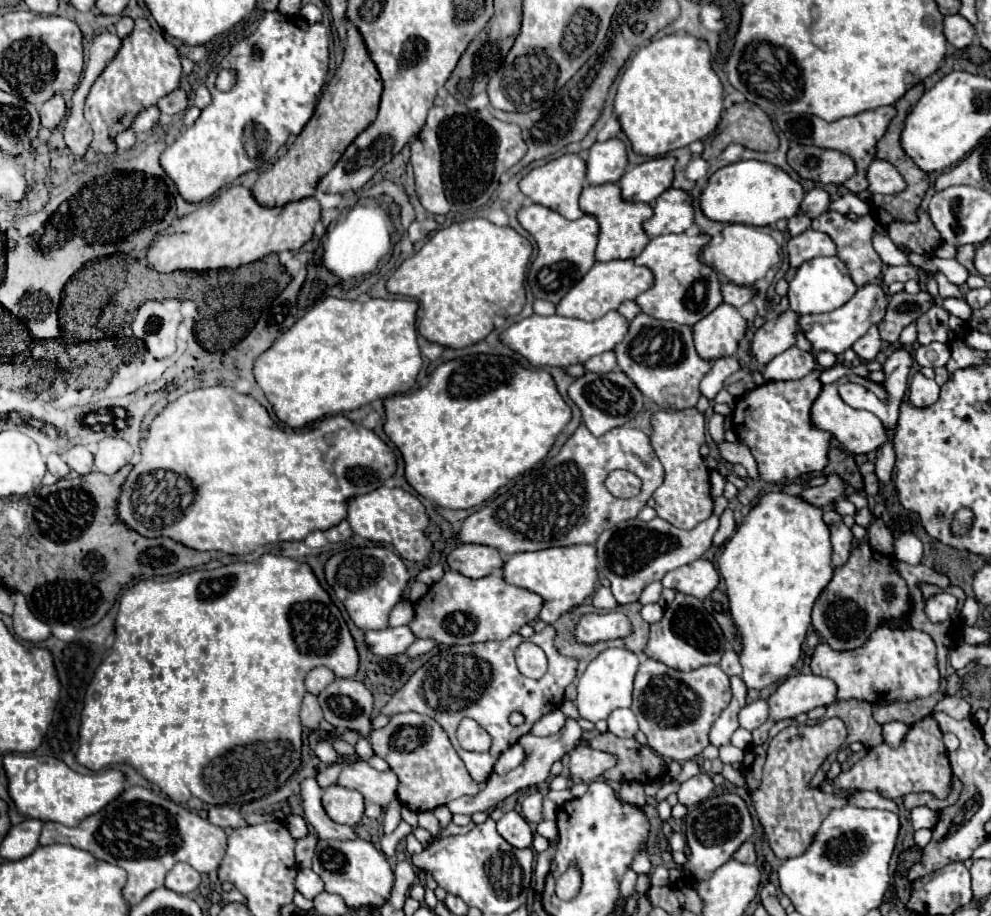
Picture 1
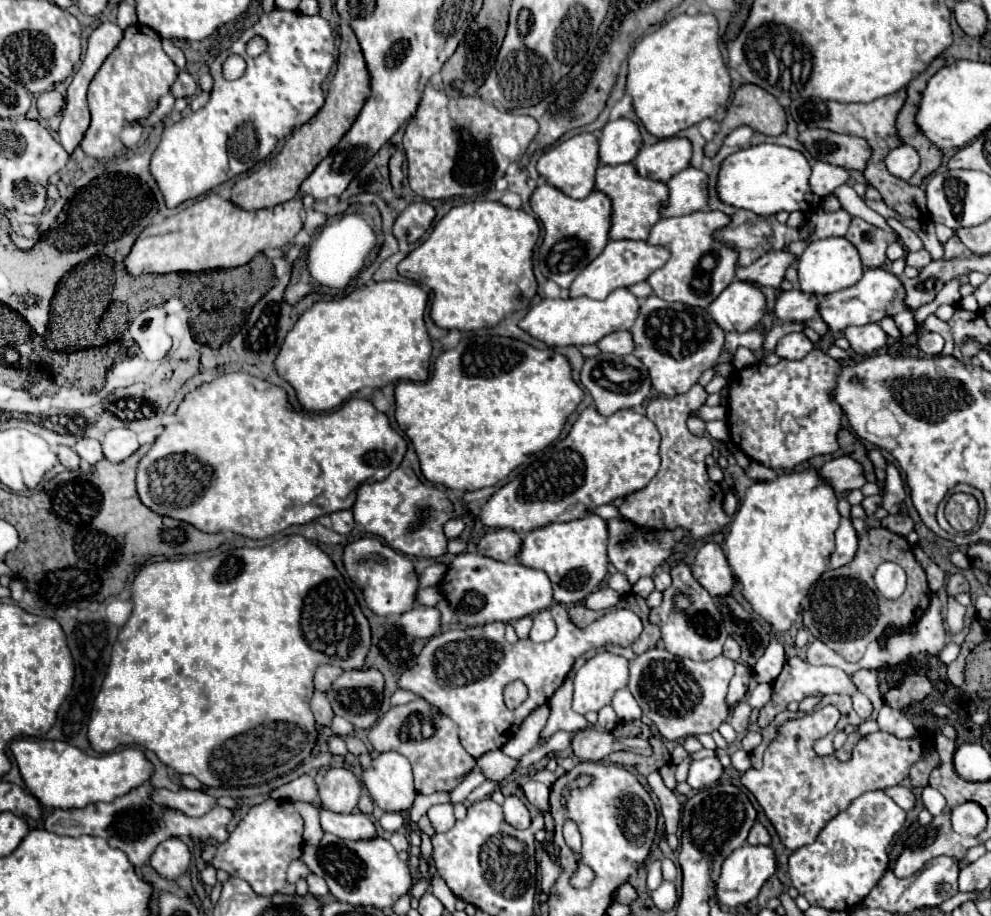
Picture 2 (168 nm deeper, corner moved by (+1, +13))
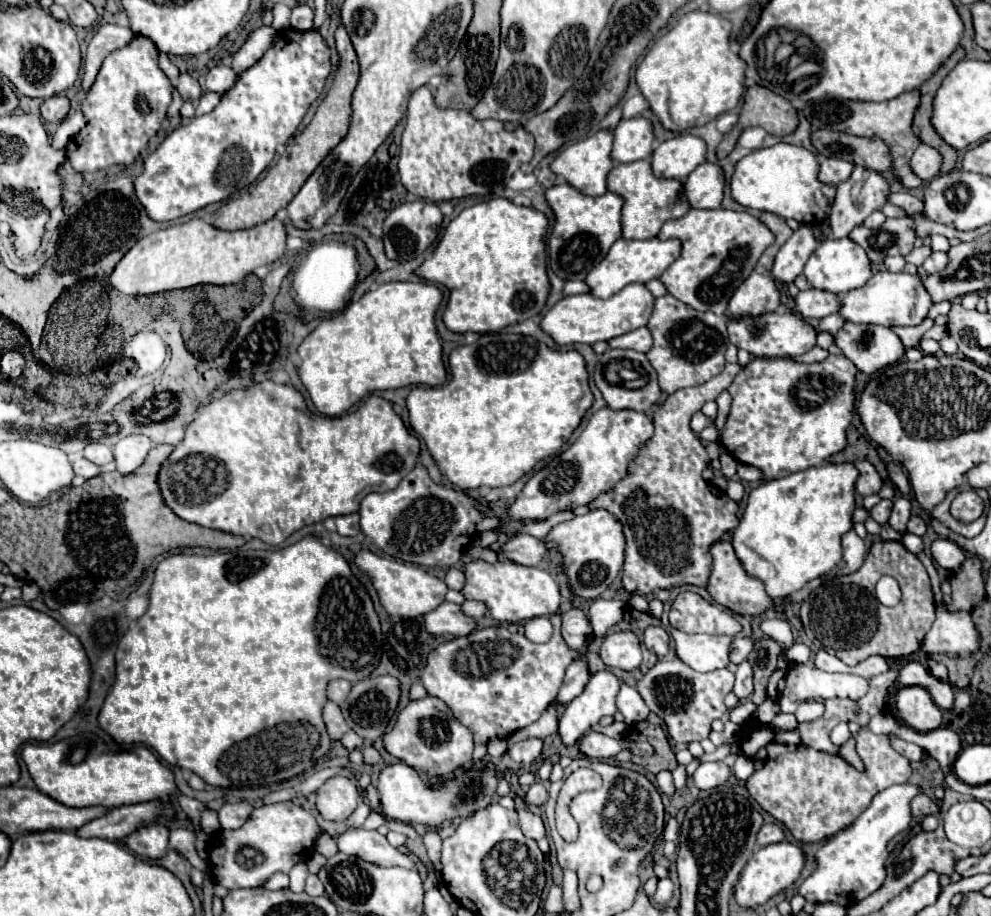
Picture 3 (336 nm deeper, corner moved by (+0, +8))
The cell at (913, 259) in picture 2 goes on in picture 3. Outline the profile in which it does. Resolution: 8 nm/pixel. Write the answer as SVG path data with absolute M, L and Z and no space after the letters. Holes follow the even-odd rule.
M932 253L924 263L922 263L922 271L924 273L938 273L948 265L948 255L946 253Z

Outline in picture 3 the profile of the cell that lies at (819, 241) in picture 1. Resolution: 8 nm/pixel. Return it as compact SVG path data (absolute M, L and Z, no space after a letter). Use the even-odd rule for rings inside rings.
M854 167L850 179L840 183L836 191L836 199L828 217L832 225L832 237L848 237L856 225L860 225L872 211L886 203L886 195L888 183L880 173Z

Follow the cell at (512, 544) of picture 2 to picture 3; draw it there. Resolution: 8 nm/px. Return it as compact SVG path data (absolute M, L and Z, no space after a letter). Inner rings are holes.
M518 533L502 545L500 555L518 565L534 567L534 565L542 565L544 557L546 557L546 547L544 547L544 541L524 535L524 533Z

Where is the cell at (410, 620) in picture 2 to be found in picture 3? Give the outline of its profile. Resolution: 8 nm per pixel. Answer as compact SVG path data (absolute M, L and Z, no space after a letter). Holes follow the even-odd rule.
M442 603L434 611L424 615L424 627L432 635L468 635L474 629L474 619L464 617L460 605L456 603Z

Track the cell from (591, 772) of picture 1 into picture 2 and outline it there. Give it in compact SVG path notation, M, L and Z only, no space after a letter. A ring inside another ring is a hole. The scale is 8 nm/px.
M593 728L577 732L573 736L571 746L579 760L591 760L591 762L599 762L617 750L631 750L627 740L621 740L619 744L619 740L615 740L611 732L599 732Z

